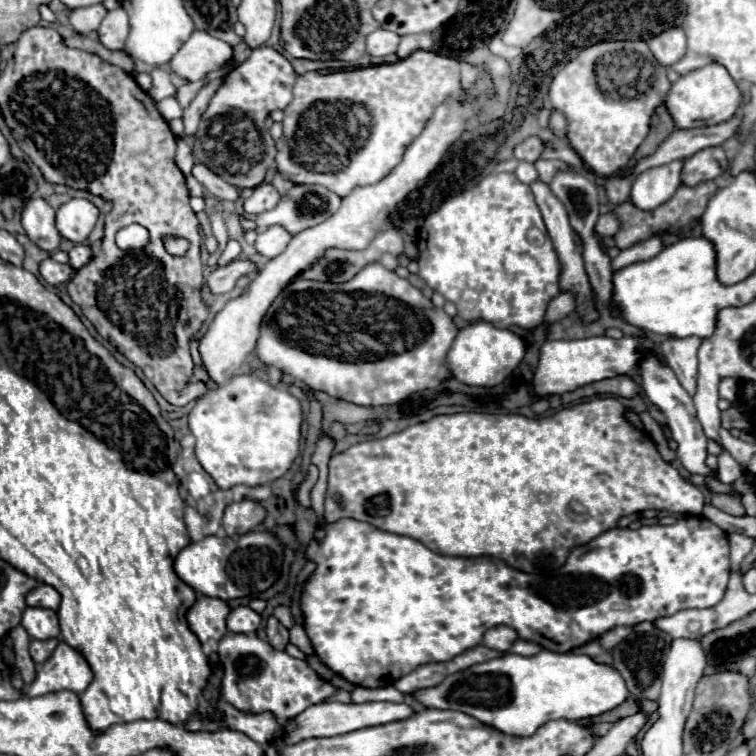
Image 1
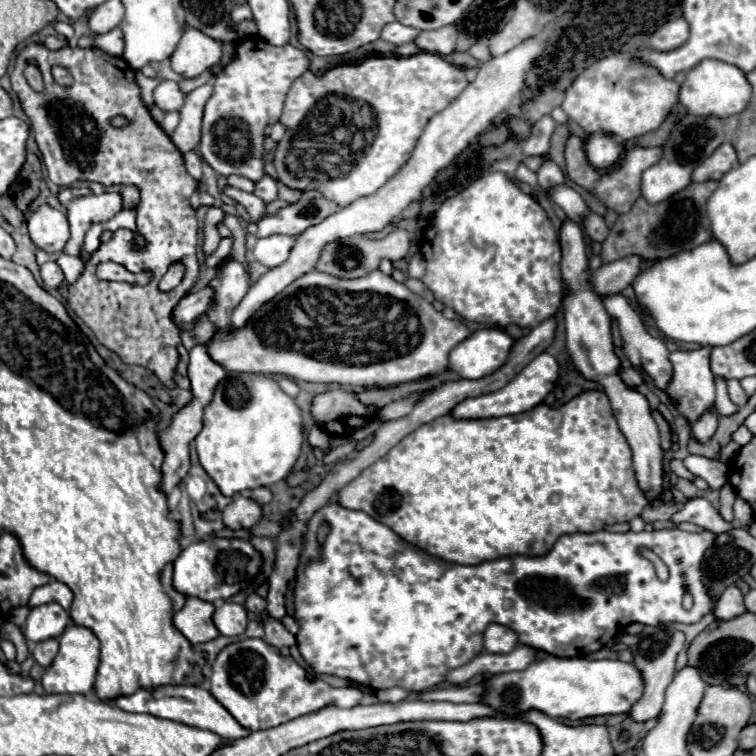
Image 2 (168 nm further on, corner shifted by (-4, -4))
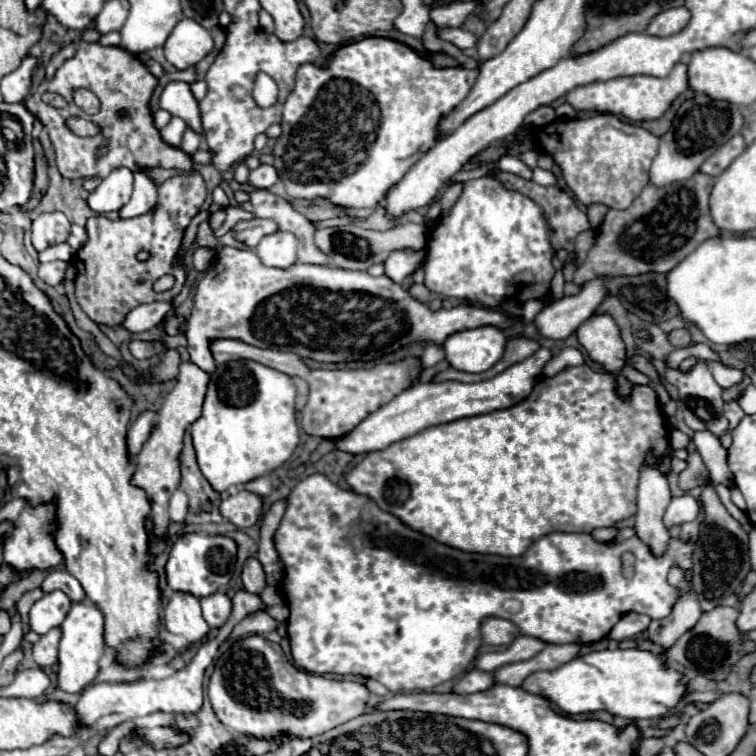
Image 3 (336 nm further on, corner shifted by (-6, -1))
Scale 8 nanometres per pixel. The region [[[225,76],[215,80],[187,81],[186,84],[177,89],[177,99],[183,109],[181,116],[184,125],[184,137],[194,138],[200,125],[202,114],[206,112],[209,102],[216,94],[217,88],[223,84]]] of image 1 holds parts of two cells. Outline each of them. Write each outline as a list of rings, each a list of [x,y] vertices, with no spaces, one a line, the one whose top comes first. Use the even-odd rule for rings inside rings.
[[[225,76],[215,80],[206,80],[205,86],[197,92],[196,99],[186,109],[183,109],[181,118],[184,125],[184,137],[188,137],[188,134],[190,134],[190,139],[194,138],[200,125],[202,114],[208,109],[210,100],[216,94],[217,88],[223,84],[224,79]]]
[[[206,79],[198,80],[196,82],[187,81],[186,84],[177,89],[177,99],[180,107],[186,109],[191,102],[196,99],[197,92],[199,92],[206,83]]]

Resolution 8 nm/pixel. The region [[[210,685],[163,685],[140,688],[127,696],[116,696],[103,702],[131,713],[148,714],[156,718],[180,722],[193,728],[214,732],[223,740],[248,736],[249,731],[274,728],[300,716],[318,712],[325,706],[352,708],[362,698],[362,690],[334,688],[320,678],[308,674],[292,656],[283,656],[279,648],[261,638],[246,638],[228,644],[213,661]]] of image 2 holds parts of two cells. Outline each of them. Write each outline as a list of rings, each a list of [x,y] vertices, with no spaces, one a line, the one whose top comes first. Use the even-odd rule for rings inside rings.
[[[246,638],[242,642],[228,644],[213,661],[210,685],[212,696],[232,714],[233,718],[249,731],[274,728],[300,716],[318,712],[325,706],[352,708],[362,698],[362,690],[334,688],[320,678],[308,674],[292,656],[283,656],[279,648],[261,638]]]
[[[185,682],[178,685],[157,686],[151,689],[140,688],[127,696],[120,695],[103,702],[126,712],[148,714],[156,716],[156,718],[180,722],[193,728],[208,730],[221,736],[223,740],[236,740],[248,736],[249,733],[249,730],[241,726],[204,685],[193,686]]]

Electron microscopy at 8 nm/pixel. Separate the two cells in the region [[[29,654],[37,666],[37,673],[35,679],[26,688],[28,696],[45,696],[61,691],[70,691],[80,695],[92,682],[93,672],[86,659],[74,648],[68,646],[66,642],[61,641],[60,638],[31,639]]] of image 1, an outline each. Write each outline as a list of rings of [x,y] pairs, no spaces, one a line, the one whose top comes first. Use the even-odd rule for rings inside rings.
[[[49,638],[49,640],[31,639],[29,654],[35,665],[42,665],[54,653],[54,649],[60,644],[60,641],[60,638]]]
[[[60,644],[42,665],[37,666],[35,679],[26,694],[45,696],[54,692],[70,691],[82,694],[93,679],[93,672],[86,659],[66,644]]]

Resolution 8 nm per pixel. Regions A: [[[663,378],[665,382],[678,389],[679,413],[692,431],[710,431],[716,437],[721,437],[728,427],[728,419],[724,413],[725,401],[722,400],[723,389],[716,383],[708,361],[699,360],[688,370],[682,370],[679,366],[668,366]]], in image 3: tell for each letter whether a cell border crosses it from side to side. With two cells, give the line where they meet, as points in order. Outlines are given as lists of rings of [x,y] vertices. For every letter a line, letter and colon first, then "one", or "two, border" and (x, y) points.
A: one

